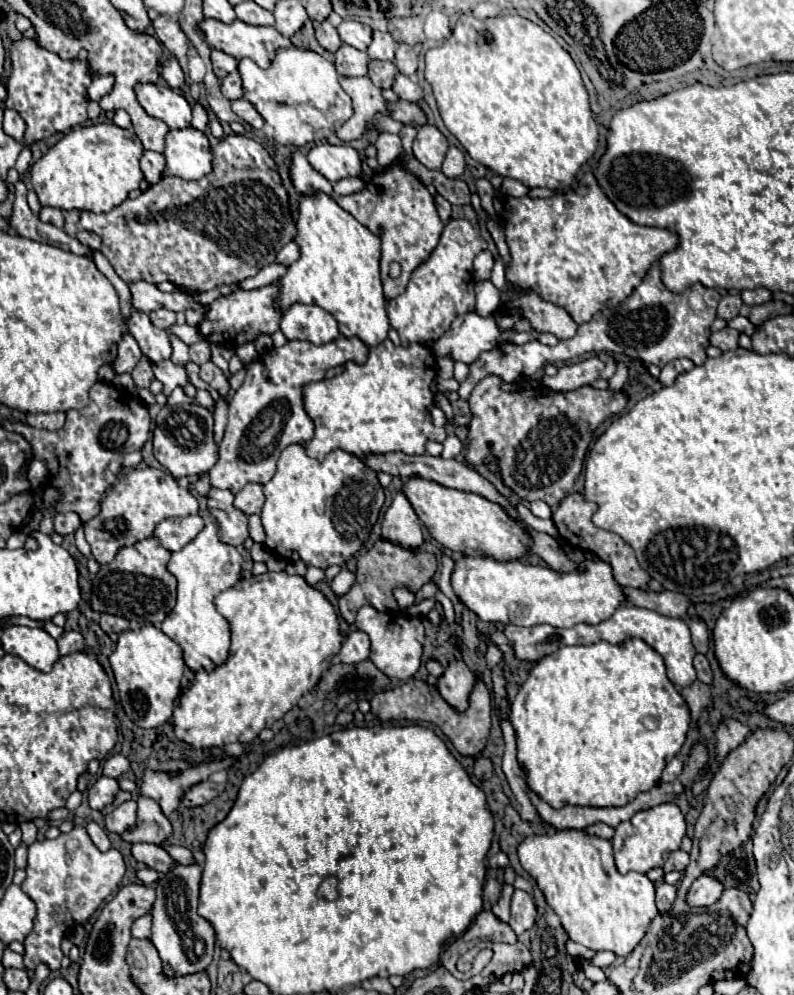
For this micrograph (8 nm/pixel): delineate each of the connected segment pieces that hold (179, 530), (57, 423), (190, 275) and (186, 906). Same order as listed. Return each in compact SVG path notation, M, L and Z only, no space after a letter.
M200 515L172 517L156 525L154 537L162 543L164 549L174 553L180 551L186 543L190 543L202 529L204 529L204 519Z
M28 413L26 423L36 429L48 429L48 431L58 431L64 425L66 415L64 413Z
M226 135L224 139L220 139L220 143L216 147L212 147L212 173L208 173L208 177L202 177L198 181L184 181L180 177L162 177L160 183L156 185L150 185L148 191L144 191L138 199L126 199L124 203L120 203L118 207L114 207L110 213L106 215L94 215L90 211L84 211L84 215L80 217L80 223L78 227L80 229L88 229L88 231L94 231L102 237L102 255L110 261L110 265L114 267L114 271L118 273L120 279L124 279L126 283L134 283L134 281L148 281L148 283L162 283L162 279L168 279L172 281L174 285L178 285L182 291L186 293L202 293L202 291L210 291L222 283L236 283L236 281L242 281L246 277L254 277L260 269L268 267L276 253L294 239L294 219L290 215L290 207L288 207L288 193L286 189L282 187L282 181L280 181L280 175L274 167L274 161L272 157L268 155L268 151L256 143L254 139L246 137L246 135Z
M174 863L174 867L168 873L162 873L160 879L156 881L156 903L154 903L154 911L152 911L152 937L150 937L150 941L158 949L160 959L164 963L164 969L170 975L198 973L198 971L204 971L210 965L210 961L212 961L212 953L214 953L214 929L210 927L210 923L206 919L202 919L196 913L200 873L202 873L202 869L200 869L198 863L192 863L192 865Z

